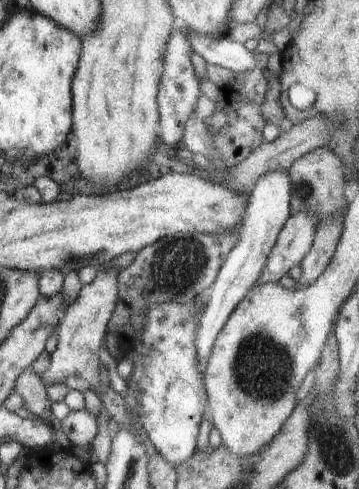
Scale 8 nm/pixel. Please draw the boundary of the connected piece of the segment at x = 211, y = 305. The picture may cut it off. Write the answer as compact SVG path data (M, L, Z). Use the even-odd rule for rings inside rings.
M277 170L262 175L254 182L254 186L249 192L249 201L245 208L243 223L238 228L239 237L235 247L226 255L215 281L205 294L205 307L195 338L197 357L202 370L205 369L214 341L226 324L228 317L261 277L262 269L280 230L282 230L282 225L291 215L291 190L291 180L287 171Z

